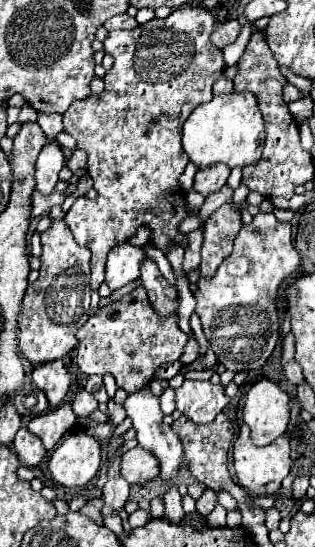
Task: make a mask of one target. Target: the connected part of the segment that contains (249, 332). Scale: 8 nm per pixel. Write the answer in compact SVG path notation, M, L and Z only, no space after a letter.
M259 212L249 226L241 226L233 252L229 258L225 258L215 276L211 278L199 278L197 286L199 290L195 292L197 298L197 308L195 312L201 318L203 332L211 340L211 346L215 350L215 356L219 358L221 364L225 364L227 370L241 372L241 370L259 370L267 358L271 356L273 348L277 346L279 340L279 316L277 316L277 296L279 296L279 284L297 270L299 266L299 254L293 248L293 236L291 236L291 224L281 222L275 218L273 212Z

